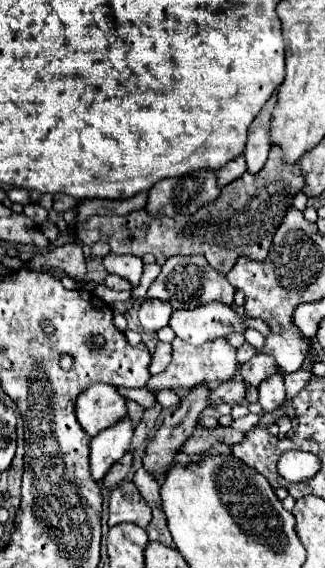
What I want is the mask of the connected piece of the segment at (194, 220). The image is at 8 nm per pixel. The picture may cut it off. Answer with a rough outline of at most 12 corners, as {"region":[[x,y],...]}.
{"region":[[271,147],[195,215],[105,217],[113,253],[267,257],[305,181]]}

